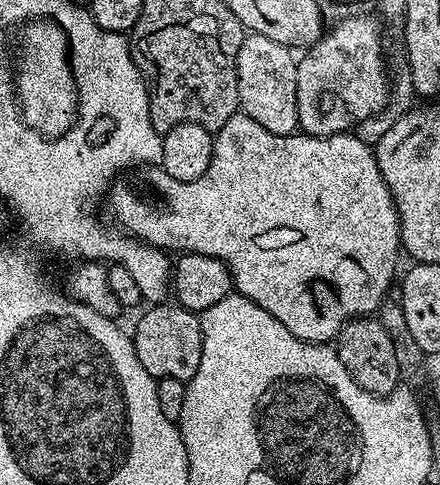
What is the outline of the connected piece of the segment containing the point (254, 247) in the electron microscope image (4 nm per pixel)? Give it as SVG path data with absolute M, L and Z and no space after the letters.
M237 114L230 117L213 135L210 166L206 166L206 174L202 174L202 178L194 178L194 182L174 186L170 174L166 174L164 168L141 166L117 176L106 193L106 204L107 200L113 218L121 224L119 227L129 237L143 240L146 244L153 244L154 247L167 250L172 254L193 252L194 254L206 254L210 258L218 258L230 270L232 283L239 295L245 296L247 300L258 306L262 306L262 310L266 310L266 314L278 318L278 322L282 322L282 326L286 326L286 330L290 330L290 334L294 334L299 340L305 340L311 344L328 344L335 341L346 321L358 316L372 316L379 313L380 305L389 295L388 287L391 286L392 279L394 279L393 284L397 279L396 259L402 256L402 245L396 203L393 202L390 190L378 170L373 145L360 139L356 134L279 136L260 126L254 119Z

